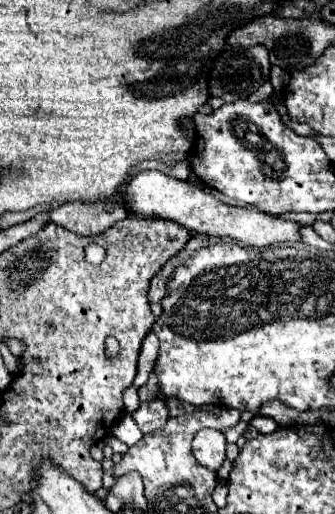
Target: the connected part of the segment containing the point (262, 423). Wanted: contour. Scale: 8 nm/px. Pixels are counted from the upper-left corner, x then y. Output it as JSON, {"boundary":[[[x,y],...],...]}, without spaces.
{"boundary":[[[256,416],[252,418],[250,426],[254,426],[258,432],[274,432],[278,428],[278,424],[272,420],[272,418],[266,418],[266,416]]]}

